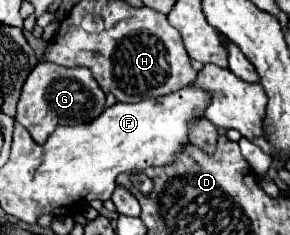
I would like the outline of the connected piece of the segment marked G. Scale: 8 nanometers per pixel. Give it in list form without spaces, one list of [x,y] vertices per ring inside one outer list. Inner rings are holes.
[[[40,61],[28,75],[18,101],[16,121],[24,125],[36,143],[44,143],[58,125],[80,125],[96,119],[104,109],[104,91],[88,69],[68,69]]]

